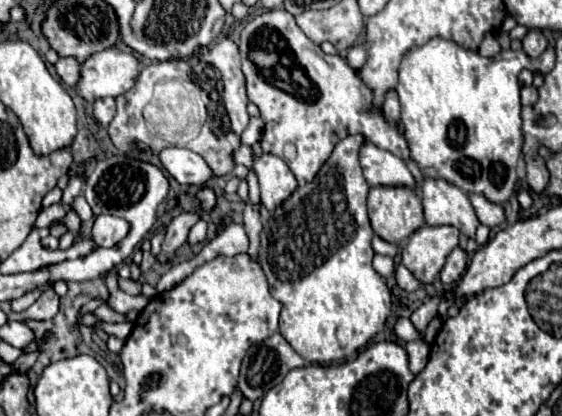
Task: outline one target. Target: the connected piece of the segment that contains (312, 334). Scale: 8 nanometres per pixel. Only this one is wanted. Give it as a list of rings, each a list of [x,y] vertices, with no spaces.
[[[348,135],[344,139],[340,139],[330,155],[330,159],[322,165],[322,169],[318,171],[318,175],[314,177],[314,181],[306,183],[304,187],[298,187],[274,213],[272,217],[268,219],[268,223],[264,225],[262,233],[260,233],[260,263],[262,263],[262,269],[268,277],[268,283],[270,283],[270,293],[276,301],[282,303],[282,311],[280,311],[280,335],[290,343],[290,347],[294,347],[294,351],[298,351],[298,355],[302,355],[306,361],[310,363],[330,363],[330,361],[338,361],[338,359],[346,359],[350,357],[352,353],[356,353],[360,347],[364,347],[374,335],[378,335],[390,315],[390,289],[386,287],[386,281],[374,271],[372,267],[372,257],[374,257],[374,251],[372,251],[372,245],[370,245],[370,239],[372,239],[372,227],[370,227],[370,221],[368,221],[368,213],[366,213],[366,197],[368,197],[368,191],[370,191],[370,185],[366,183],[364,175],[362,175],[362,167],[360,167],[360,147],[362,143],[366,143],[366,137],[364,135]]]

